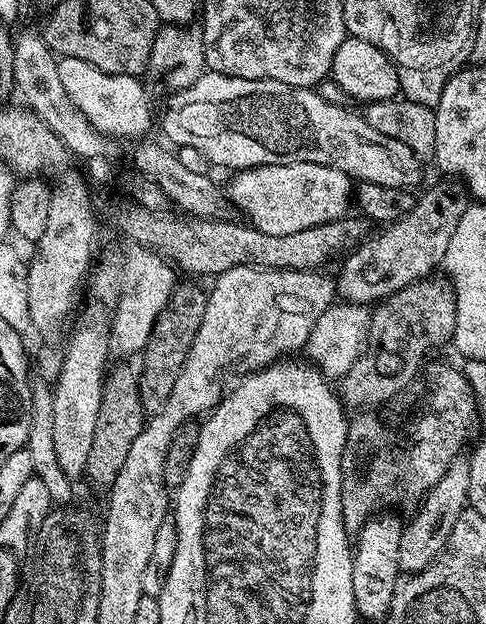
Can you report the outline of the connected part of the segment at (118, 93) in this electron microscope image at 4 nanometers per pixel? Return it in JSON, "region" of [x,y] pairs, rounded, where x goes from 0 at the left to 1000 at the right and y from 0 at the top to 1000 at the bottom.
{"region":[[[128,91],[121,96],[121,123],[126,125],[126,138],[134,138],[134,151],[142,151],[142,157],[150,163],[150,170],[158,170],[158,176],[167,176],[167,183],[175,183],[175,189],[214,218],[230,221],[247,221],[245,218],[286,218],[278,221],[294,221],[302,210],[311,205],[311,167],[302,162],[307,152],[305,143],[298,139],[292,127],[274,122],[243,122],[241,119],[216,119],[216,112],[200,112],[200,106],[183,106],[183,99],[167,99],[167,93]]]}

